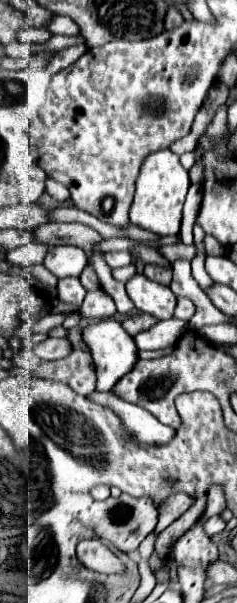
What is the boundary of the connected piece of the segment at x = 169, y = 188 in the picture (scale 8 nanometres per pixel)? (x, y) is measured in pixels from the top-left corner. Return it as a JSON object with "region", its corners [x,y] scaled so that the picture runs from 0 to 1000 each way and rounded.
{"region":[[[717,249],[641,252],[591,279],[591,292],[574,299],[574,318],[549,342],[549,368],[633,381],[667,391],[734,391],[759,385],[759,365],[768,365],[768,338],[793,318],[802,299],[793,285],[768,279],[751,255]]]}

